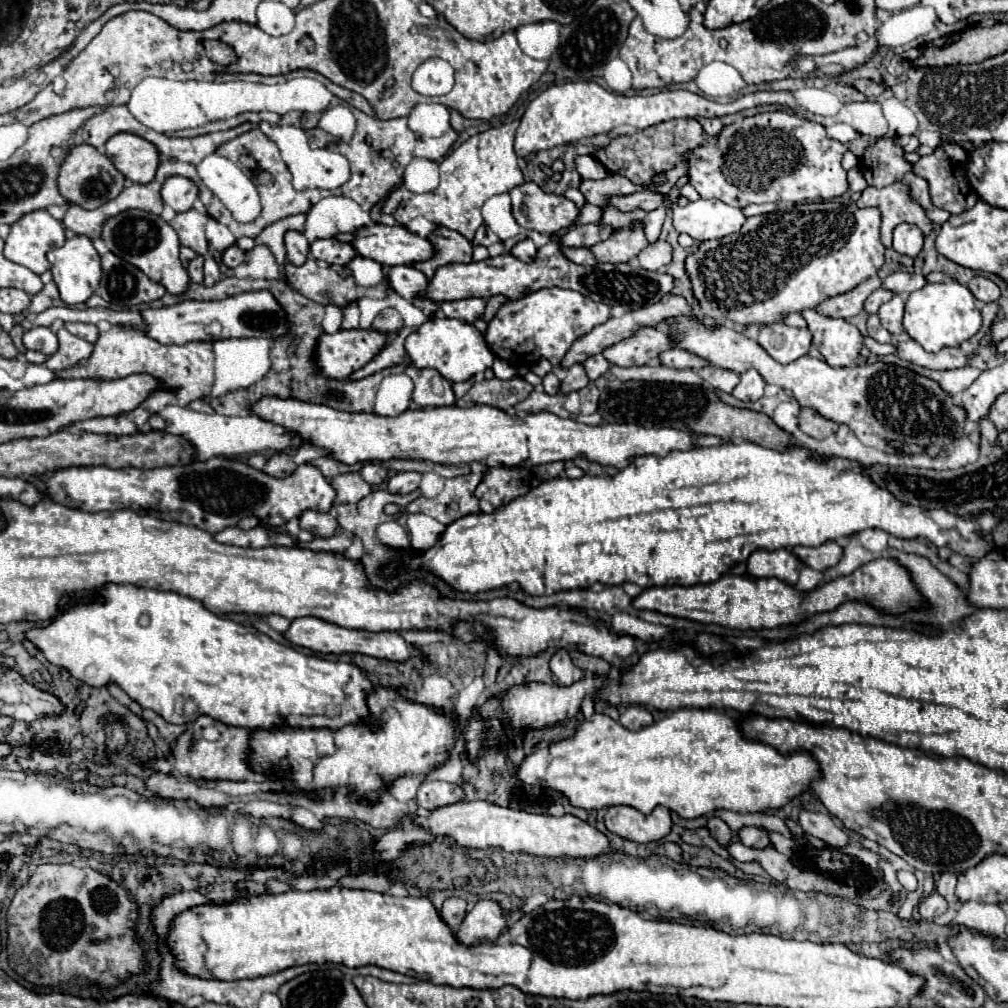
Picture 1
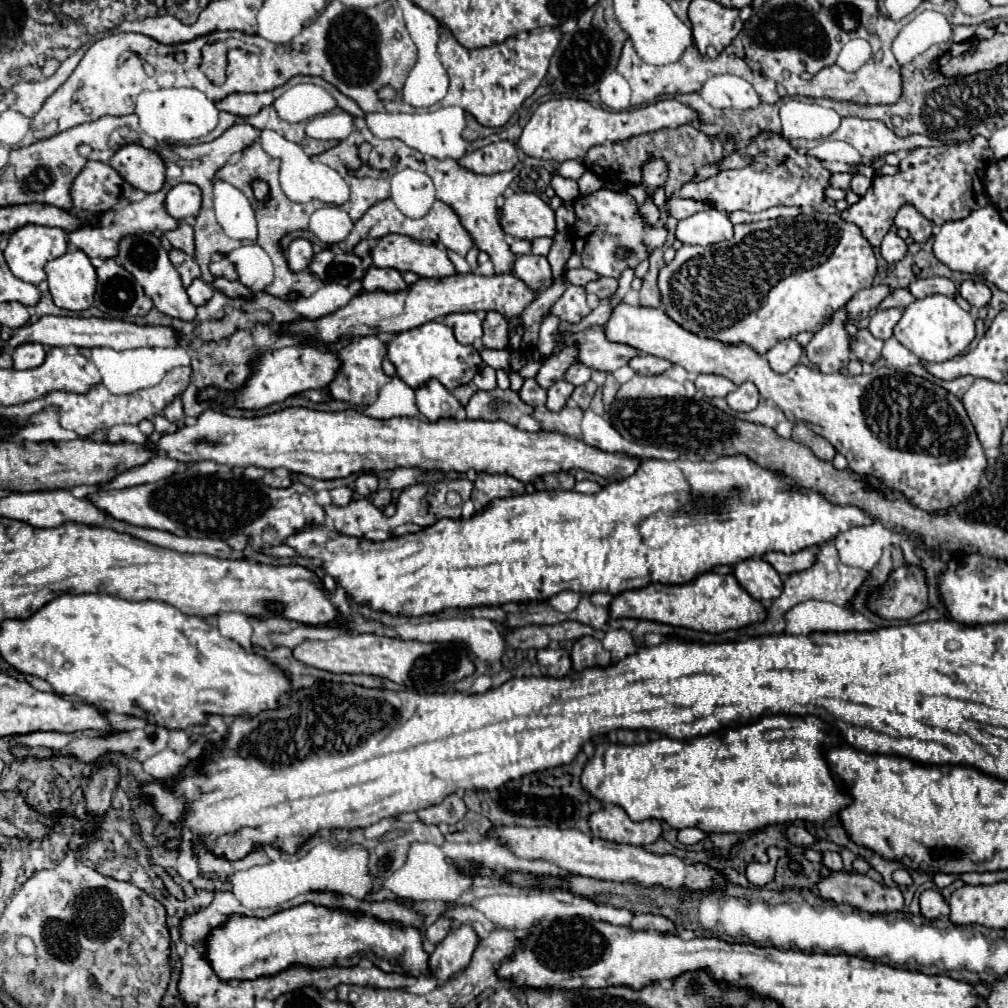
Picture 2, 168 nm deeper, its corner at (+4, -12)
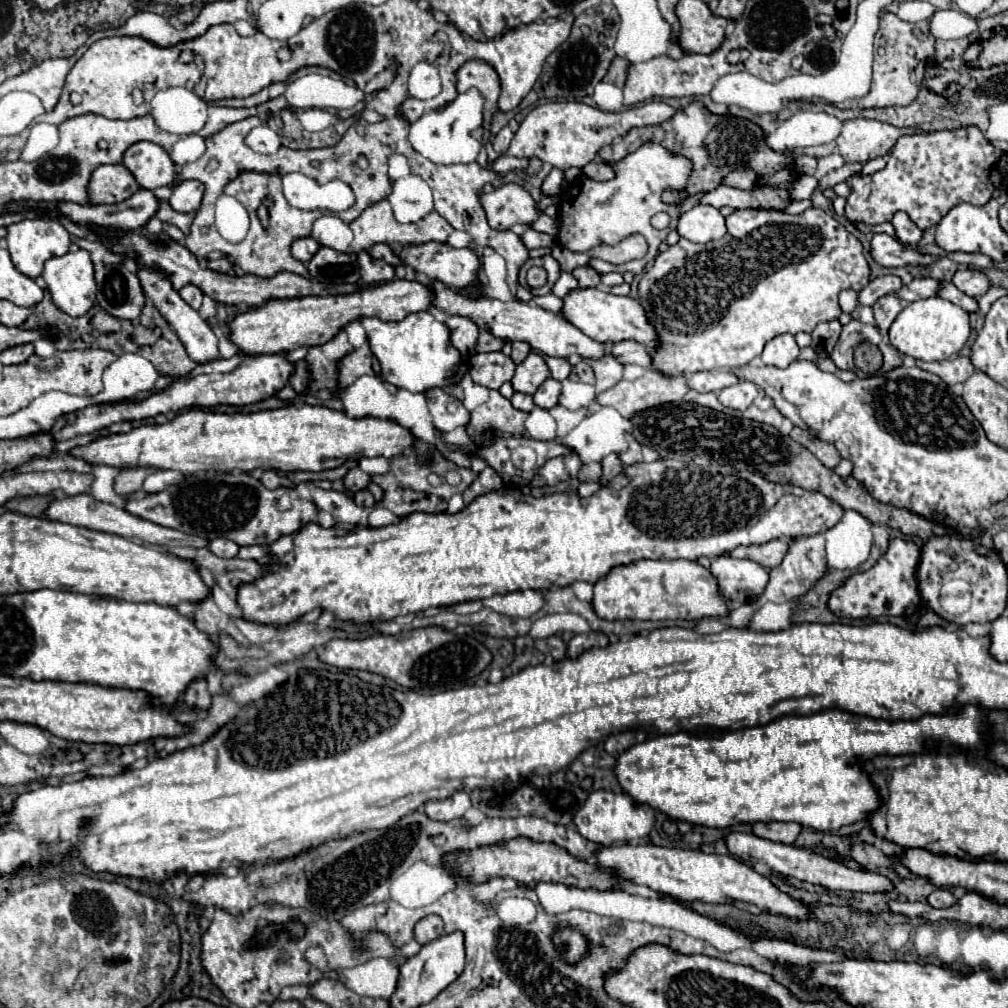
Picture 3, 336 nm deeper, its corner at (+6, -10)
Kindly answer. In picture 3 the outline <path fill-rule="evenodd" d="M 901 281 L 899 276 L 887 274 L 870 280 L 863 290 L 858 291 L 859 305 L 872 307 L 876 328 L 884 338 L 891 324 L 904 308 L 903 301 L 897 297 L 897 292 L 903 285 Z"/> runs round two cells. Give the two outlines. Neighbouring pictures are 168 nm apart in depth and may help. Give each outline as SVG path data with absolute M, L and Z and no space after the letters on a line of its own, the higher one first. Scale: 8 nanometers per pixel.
M893 274L879 276L875 280L870 280L863 290L858 291L859 305L872 307L877 299L882 298L882 296L896 294L902 288L903 282L901 281L899 276Z
M897 293L882 296L882 298L877 299L875 305L872 306L876 320L876 328L883 334L884 338L885 334L888 334L889 328L895 318L903 311L903 308L903 301L897 297Z

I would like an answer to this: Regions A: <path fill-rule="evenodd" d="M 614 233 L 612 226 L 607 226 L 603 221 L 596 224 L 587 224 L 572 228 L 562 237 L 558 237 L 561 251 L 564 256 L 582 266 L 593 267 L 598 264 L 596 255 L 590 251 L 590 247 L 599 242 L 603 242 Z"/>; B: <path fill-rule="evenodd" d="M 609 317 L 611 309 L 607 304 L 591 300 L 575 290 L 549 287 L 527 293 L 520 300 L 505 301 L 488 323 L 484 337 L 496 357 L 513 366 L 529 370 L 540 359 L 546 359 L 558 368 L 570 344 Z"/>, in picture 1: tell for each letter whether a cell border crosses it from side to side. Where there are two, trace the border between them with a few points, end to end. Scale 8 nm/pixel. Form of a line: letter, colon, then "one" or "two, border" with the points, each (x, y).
A: two, border (561, 248), (580, 246), (589, 249)
B: one

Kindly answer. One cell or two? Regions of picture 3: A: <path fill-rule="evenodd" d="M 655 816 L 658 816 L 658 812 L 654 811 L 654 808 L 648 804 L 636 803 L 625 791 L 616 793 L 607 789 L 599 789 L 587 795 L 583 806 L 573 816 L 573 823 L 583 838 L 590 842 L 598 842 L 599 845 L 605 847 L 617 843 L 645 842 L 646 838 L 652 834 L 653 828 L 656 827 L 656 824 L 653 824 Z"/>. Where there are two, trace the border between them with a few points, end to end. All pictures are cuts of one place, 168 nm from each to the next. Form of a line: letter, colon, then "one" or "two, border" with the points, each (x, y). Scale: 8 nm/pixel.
A: one

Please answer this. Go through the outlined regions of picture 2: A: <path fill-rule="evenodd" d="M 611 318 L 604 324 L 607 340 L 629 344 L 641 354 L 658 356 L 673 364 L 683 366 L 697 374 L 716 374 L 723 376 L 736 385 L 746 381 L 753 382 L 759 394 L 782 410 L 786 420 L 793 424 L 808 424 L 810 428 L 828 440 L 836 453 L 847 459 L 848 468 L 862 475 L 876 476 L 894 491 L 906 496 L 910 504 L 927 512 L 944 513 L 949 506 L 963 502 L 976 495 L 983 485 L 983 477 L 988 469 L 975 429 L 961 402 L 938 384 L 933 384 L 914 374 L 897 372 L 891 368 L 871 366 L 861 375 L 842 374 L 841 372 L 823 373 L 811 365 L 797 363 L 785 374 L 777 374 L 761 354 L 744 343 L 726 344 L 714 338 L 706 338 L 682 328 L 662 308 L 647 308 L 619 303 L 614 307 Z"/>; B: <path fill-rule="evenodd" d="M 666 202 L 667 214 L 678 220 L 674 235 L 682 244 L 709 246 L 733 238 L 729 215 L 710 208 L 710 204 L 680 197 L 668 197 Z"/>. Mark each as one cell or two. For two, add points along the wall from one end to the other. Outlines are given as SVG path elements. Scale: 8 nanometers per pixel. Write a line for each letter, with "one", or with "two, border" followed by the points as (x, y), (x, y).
A: one
B: two, border (710, 208), (699, 210), (678, 220)

